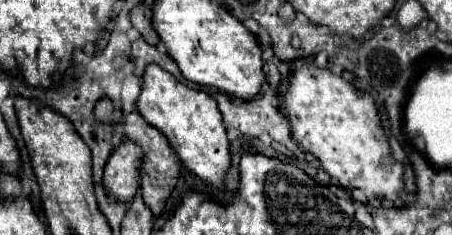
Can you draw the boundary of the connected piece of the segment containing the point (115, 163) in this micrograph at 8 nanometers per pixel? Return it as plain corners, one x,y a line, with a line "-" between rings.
123,141
109,157
103,173
105,191
117,201
129,205
137,193
137,169
139,169
139,147

